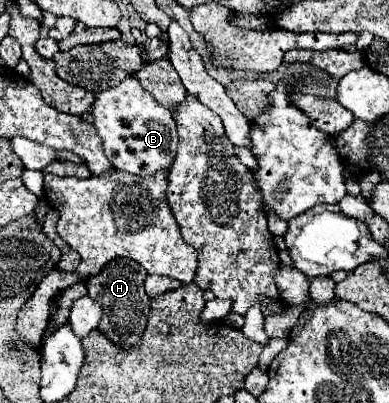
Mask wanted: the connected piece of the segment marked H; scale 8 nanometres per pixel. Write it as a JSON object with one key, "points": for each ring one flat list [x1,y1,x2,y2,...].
{"points":[[113,259,109,261,99,275,93,275,85,281,89,289,89,297,97,299,97,303,103,305,103,317,99,323,99,331,111,341,117,343,123,349,131,349,137,343,141,343,141,335,147,327,147,317,151,311,151,299,143,289,147,273,143,267,133,259]]}

